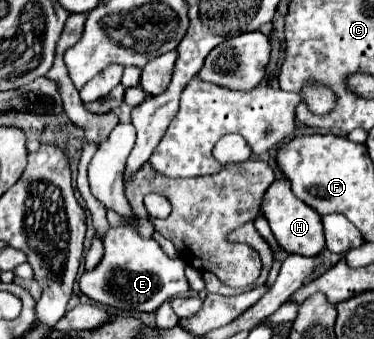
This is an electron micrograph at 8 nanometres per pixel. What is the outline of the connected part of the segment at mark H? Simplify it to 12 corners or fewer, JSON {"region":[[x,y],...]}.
{"region":[[287,179],[263,195],[261,215],[287,253],[325,247],[319,213]]}

